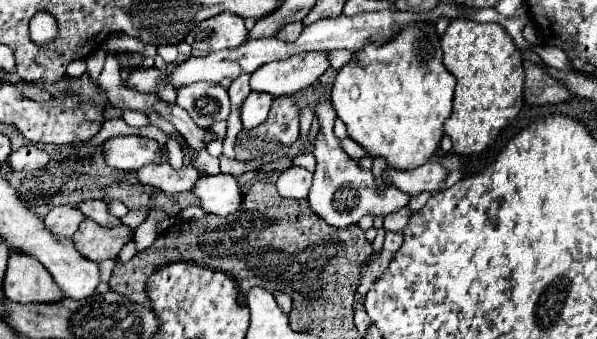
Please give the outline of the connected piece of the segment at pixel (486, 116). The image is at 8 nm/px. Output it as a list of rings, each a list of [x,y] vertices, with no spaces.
[[[466,17],[454,19],[448,25],[448,31],[442,37],[440,45],[442,45],[442,53],[444,53],[442,63],[458,81],[456,91],[454,91],[454,111],[452,111],[452,117],[446,121],[444,129],[454,143],[454,153],[458,153],[458,155],[482,155],[490,145],[494,145],[500,131],[516,119],[516,115],[520,113],[524,105],[522,55],[502,25],[478,23],[478,21],[466,19]]]

